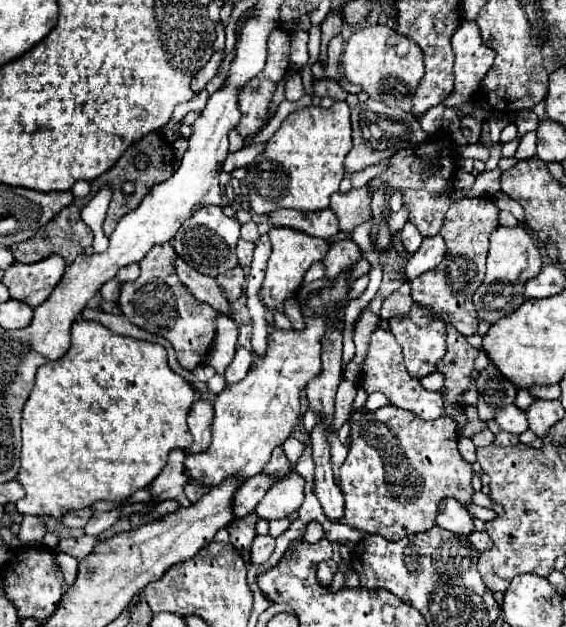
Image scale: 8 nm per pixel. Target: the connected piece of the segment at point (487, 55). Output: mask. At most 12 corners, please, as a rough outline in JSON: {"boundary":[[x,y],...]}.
{"boundary":[[476,21],[452,35],[454,93],[446,107],[472,103],[494,65]]}

